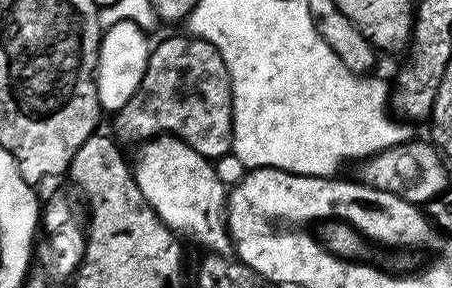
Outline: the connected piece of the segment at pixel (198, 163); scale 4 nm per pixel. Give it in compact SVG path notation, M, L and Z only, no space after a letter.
M158 135L140 144L138 151L141 152L137 155L137 164L135 161L131 170L147 205L178 236L198 239L214 252L224 252L224 247L228 248L231 243L223 222L227 187L219 181L212 162L175 135Z

